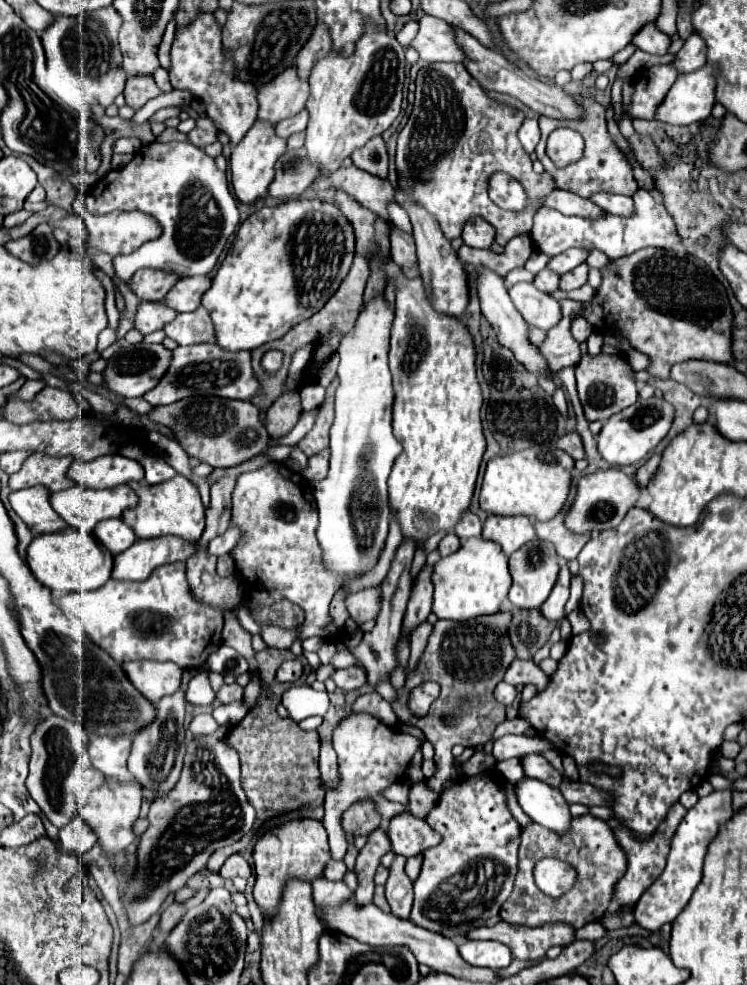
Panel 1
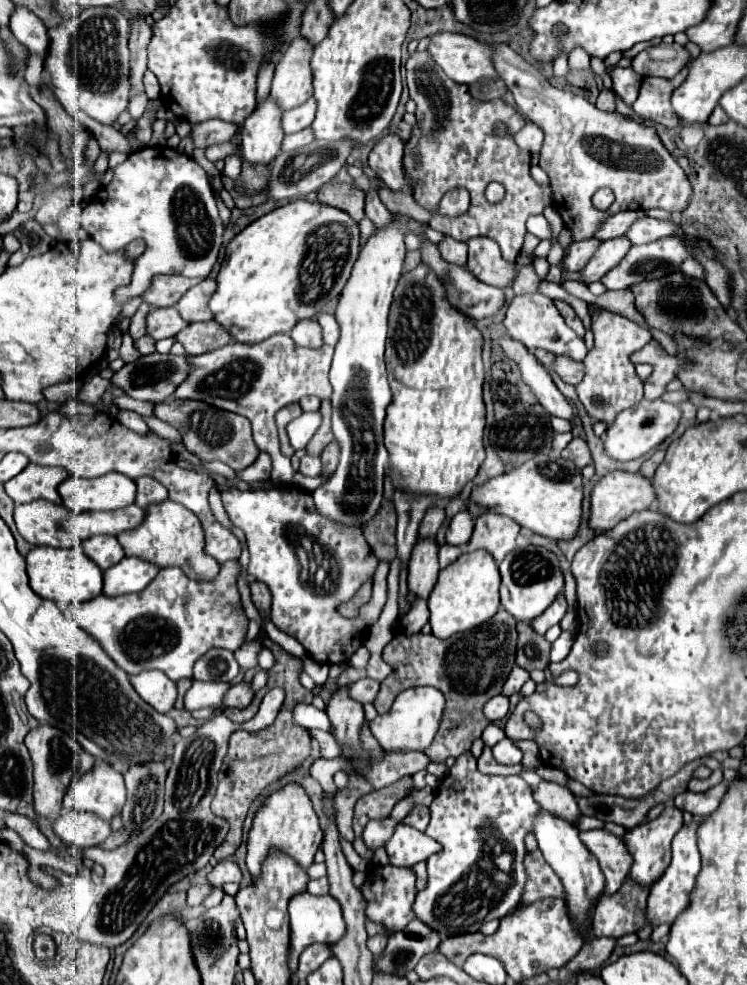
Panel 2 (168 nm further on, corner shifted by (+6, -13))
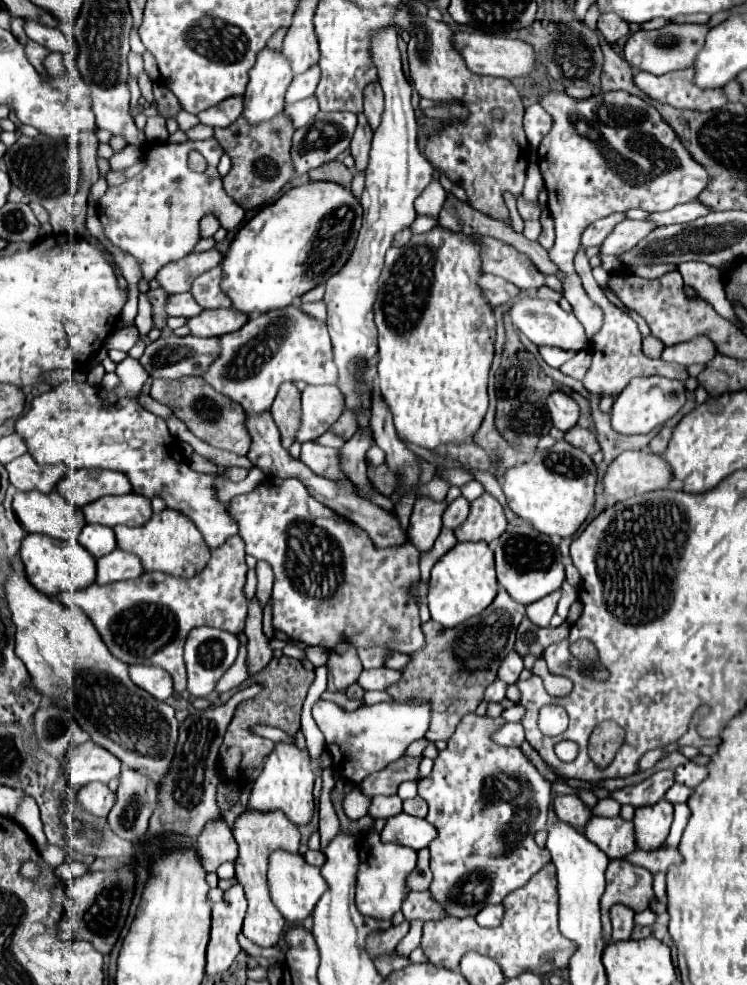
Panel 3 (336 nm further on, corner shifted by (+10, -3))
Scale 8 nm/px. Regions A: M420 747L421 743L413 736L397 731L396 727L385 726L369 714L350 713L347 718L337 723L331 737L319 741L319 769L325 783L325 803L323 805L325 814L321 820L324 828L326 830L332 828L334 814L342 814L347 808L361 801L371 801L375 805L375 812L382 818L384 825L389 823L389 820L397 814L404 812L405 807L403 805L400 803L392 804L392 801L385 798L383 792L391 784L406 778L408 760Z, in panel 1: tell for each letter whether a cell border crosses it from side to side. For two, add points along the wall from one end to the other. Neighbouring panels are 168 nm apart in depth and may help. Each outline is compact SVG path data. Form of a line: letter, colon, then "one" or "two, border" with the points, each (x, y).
A: two, border (331, 738), (336, 754), (336, 781), (334, 785), (325, 791)

